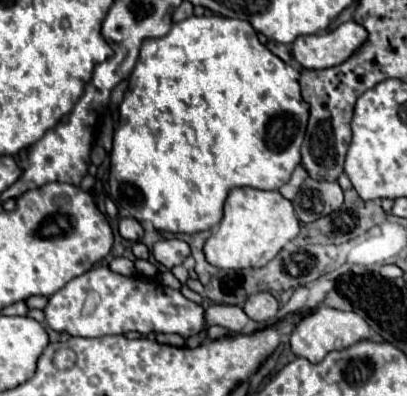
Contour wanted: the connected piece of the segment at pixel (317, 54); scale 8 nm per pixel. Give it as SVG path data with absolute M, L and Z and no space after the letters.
M349 20L335 30L313 34L313 36L299 36L293 42L293 58L311 70L323 70L345 62L353 56L367 40L367 30Z

